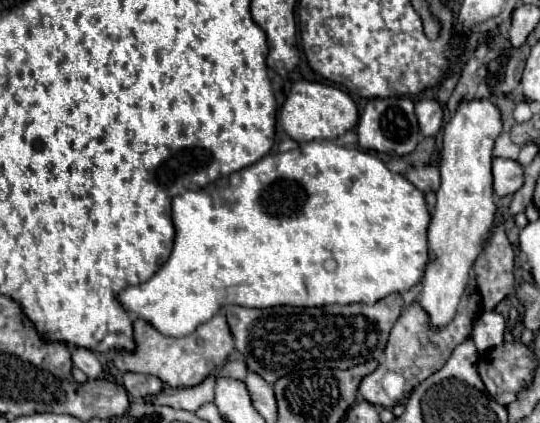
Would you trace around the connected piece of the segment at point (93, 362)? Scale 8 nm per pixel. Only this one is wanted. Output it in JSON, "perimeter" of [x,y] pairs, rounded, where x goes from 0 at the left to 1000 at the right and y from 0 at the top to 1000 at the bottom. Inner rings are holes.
{"perimeter":[[[135,825],[131,849],[135,849],[135,863],[146,868],[165,896],[180,896],[191,882],[191,868],[187,868],[180,839],[165,825]]]}

